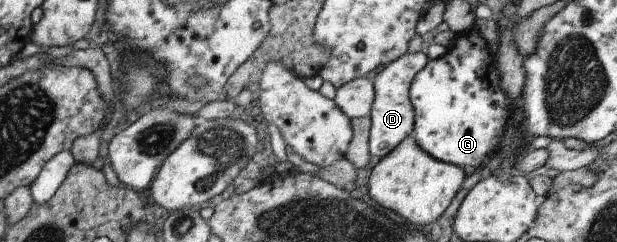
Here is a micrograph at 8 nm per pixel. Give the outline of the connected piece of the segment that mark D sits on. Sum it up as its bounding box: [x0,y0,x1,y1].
[369,51,428,158]

